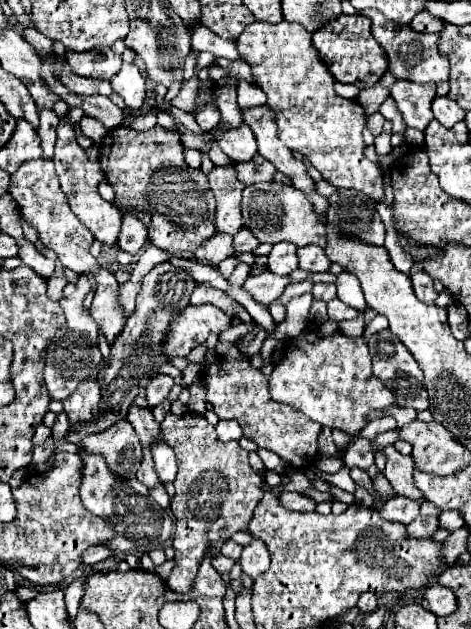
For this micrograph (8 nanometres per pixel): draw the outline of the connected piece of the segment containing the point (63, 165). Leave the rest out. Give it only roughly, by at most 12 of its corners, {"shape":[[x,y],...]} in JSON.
{"shape":[[60,124],[52,160],[68,204],[106,246],[122,214],[98,194],[104,178]]}

